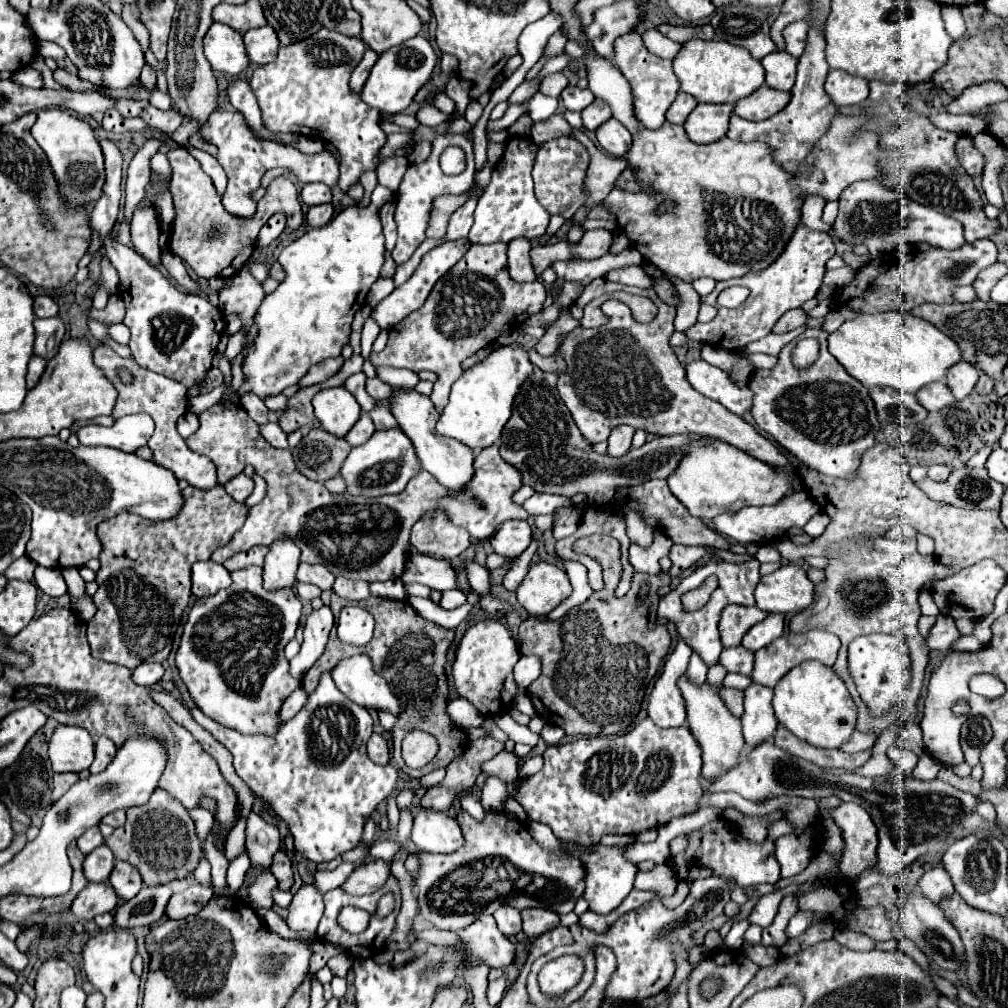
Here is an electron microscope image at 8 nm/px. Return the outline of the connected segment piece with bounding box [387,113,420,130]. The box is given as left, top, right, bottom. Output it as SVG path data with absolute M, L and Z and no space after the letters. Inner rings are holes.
M402 113L389 117L387 121L394 122L400 127L409 128L411 130L416 129L420 125L415 116Z

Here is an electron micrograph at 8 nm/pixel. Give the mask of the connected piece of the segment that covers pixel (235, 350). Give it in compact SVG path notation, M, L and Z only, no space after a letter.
M240 329L237 333L228 340L228 348L226 348L226 352L224 352L224 356L228 358L228 360L232 360L232 358L236 358L238 354L242 351L242 342L244 342L244 331Z

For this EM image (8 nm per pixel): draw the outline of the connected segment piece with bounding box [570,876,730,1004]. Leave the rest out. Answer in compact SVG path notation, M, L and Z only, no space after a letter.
M708 876L708 878L696 880L692 884L686 900L674 910L664 908L664 904L656 898L656 900L642 904L640 908L636 908L632 912L622 914L602 934L584 928L580 922L572 924L570 932L572 932L572 936L588 936L592 940L600 940L600 944L610 946L610 950L616 956L618 966L610 978L608 998L610 1000L618 998L624 1004L636 1004L636 1002L642 1002L644 998L654 996L668 988L668 984L672 982L672 976L676 972L674 944L680 944L686 950L692 948L694 946L692 934L696 932L696 928L710 922L714 916L722 914L728 900L730 900L730 892L728 892L726 880L720 876Z

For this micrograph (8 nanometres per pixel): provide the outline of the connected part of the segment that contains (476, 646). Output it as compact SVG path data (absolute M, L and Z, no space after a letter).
M476 620L464 632L456 658L452 664L452 678L456 692L474 704L482 716L496 716L498 712L508 712L514 706L514 700L526 694L526 688L518 686L512 668L520 660L520 652L516 648L516 640L510 636L510 630L496 620Z

